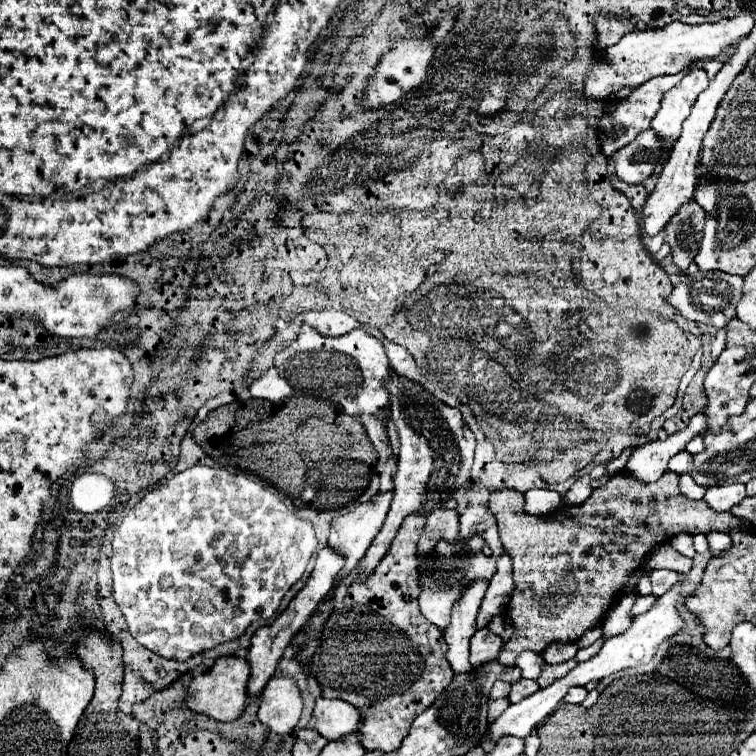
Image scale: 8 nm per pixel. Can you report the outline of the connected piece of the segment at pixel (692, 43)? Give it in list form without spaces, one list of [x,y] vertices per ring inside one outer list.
[[[745,9],[736,17],[720,19],[716,23],[686,25],[686,23],[674,21],[662,29],[628,33],[616,45],[608,47],[606,53],[602,55],[602,65],[594,67],[588,73],[584,83],[584,93],[586,97],[592,97],[592,99],[614,97],[622,87],[638,87],[652,77],[680,73],[684,71],[684,67],[690,67],[694,61],[716,59],[724,53],[726,47],[734,45],[738,39],[750,33],[752,25],[754,25],[754,16]]]

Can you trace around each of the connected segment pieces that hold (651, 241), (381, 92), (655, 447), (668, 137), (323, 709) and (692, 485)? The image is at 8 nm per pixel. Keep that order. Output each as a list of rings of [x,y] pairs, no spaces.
[[[662,229],[658,235],[654,235],[654,237],[648,237],[648,239],[644,239],[644,247],[650,251],[650,253],[656,253],[662,245],[664,245],[664,233],[666,233],[666,229]]]
[[[446,11],[442,13],[432,37],[428,39],[404,39],[404,41],[398,41],[394,43],[392,51],[386,53],[382,59],[380,59],[380,65],[376,67],[376,73],[372,75],[370,83],[368,83],[368,91],[366,91],[366,101],[364,101],[364,107],[366,109],[378,109],[382,105],[388,105],[388,103],[394,103],[398,97],[402,97],[406,91],[418,87],[424,83],[426,79],[426,69],[432,61],[432,51],[436,47],[436,43],[452,29],[452,23],[454,23],[454,17],[456,17],[456,11]]]
[[[698,411],[686,429],[682,429],[674,435],[668,435],[664,441],[656,439],[656,441],[642,445],[640,449],[636,449],[626,463],[626,471],[644,483],[656,481],[658,477],[662,477],[666,473],[668,461],[676,453],[684,451],[686,443],[690,439],[702,435],[706,431],[706,427],[708,427],[708,417],[704,411]]]
[[[692,67],[684,79],[664,93],[660,111],[652,119],[652,129],[664,139],[664,147],[670,149],[680,137],[682,123],[690,115],[692,103],[698,99],[700,91],[708,87],[708,75],[700,67]]]
[[[318,697],[314,707],[314,729],[328,741],[342,739],[344,735],[358,733],[360,729],[360,711],[346,701]]]
[[[680,475],[680,491],[684,491],[684,495],[688,495],[690,499],[702,499],[708,487],[698,485],[690,475]]]

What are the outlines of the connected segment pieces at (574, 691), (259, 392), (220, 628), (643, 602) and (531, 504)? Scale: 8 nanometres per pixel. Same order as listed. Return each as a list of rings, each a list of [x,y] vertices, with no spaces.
[[[578,685],[578,687],[572,687],[572,689],[566,693],[564,701],[566,701],[566,703],[582,703],[582,701],[586,699],[586,695],[588,695],[588,691]]]
[[[270,367],[258,381],[254,381],[250,385],[250,395],[252,397],[258,397],[258,399],[268,399],[272,403],[278,403],[286,397],[290,397],[294,393],[292,385],[280,377],[278,369],[276,367]]]
[[[194,465],[188,467],[180,473],[176,473],[174,477],[170,477],[166,483],[162,483],[160,487],[150,489],[122,519],[122,523],[114,529],[114,539],[112,539],[112,573],[114,573],[114,599],[120,607],[120,611],[126,617],[128,623],[128,631],[132,633],[132,637],[142,643],[146,649],[150,649],[152,653],[166,657],[166,659],[176,659],[176,661],[188,661],[190,657],[214,649],[220,643],[238,639],[240,635],[244,635],[244,631],[248,629],[248,625],[256,619],[266,619],[270,617],[282,597],[286,595],[286,591],[302,577],[308,559],[312,557],[318,541],[314,537],[314,529],[308,521],[292,515],[292,501],[280,493],[276,487],[272,487],[270,483],[266,483],[264,479],[248,473],[230,473],[226,469],[214,469],[214,467],[202,467],[202,465]]]
[[[640,595],[638,597],[638,601],[634,603],[634,607],[632,607],[632,615],[640,615],[640,613],[646,613],[654,603],[656,603],[656,599],[658,597],[654,597],[654,595]]]
[[[530,489],[524,493],[526,511],[532,515],[550,515],[562,507],[562,495],[552,489]]]

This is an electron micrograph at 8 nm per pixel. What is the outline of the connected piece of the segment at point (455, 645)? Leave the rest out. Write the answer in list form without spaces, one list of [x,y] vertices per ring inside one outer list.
[[[472,583],[464,597],[460,597],[460,603],[452,609],[452,621],[444,629],[444,639],[448,643],[448,661],[452,665],[452,671],[456,675],[470,673],[472,665],[468,661],[468,641],[476,633],[476,615],[480,611],[484,593],[488,583]]]

